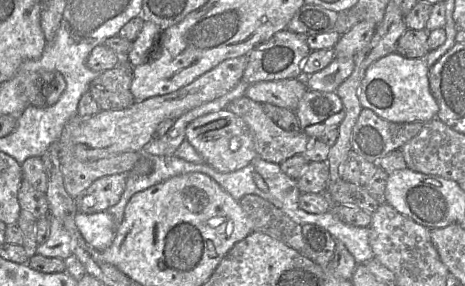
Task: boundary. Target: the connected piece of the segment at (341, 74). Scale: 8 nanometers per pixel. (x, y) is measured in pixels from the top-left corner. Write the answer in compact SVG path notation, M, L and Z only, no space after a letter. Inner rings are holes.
M335 58L327 67L314 74L307 75L303 71L296 78L307 86L307 90L320 92L336 92L354 70L354 58Z

